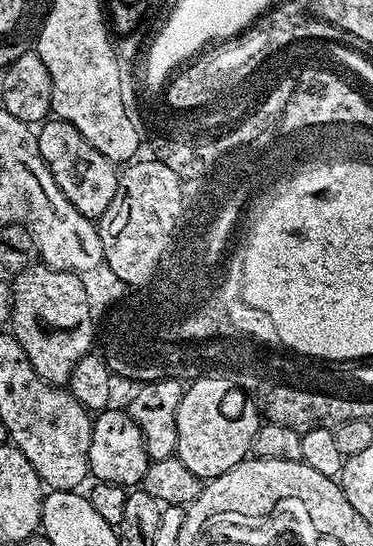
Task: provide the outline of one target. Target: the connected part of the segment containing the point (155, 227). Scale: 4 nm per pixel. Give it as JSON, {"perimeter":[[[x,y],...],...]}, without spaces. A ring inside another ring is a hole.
{"perimeter":[[[136,161],[124,166],[120,170],[117,193],[97,220],[104,264],[130,288],[150,286],[174,243],[184,211],[176,177],[167,165]]]}

